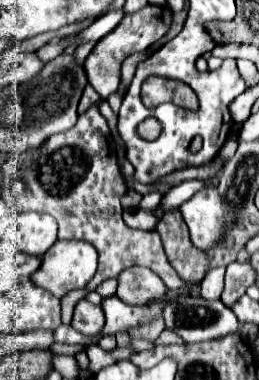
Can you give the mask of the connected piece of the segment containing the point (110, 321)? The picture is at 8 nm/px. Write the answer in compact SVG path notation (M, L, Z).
M118 296L104 300L104 314L106 314L106 326L104 334L116 334L120 330L132 330L156 316L162 314L164 304L152 304L152 306L128 306Z

